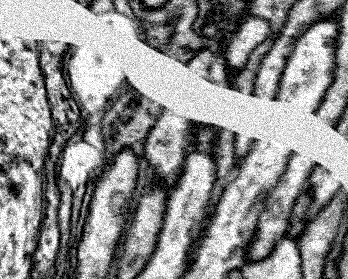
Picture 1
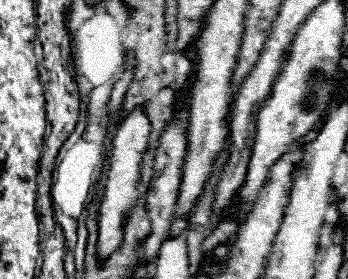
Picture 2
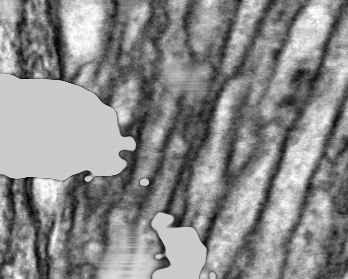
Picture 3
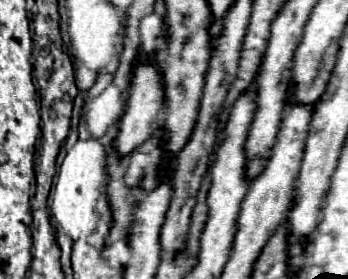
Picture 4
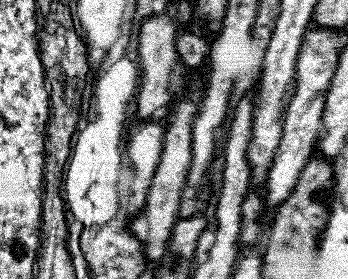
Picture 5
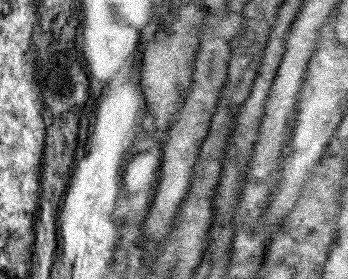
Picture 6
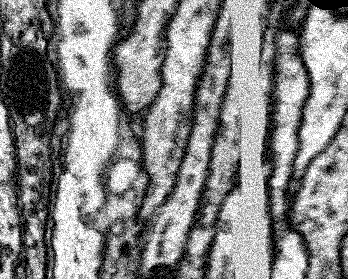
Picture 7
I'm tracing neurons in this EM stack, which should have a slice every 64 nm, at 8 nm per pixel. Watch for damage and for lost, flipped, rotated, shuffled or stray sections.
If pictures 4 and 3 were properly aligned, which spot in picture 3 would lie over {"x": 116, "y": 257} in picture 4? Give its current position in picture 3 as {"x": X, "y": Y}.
{"x": 90, "y": 245}

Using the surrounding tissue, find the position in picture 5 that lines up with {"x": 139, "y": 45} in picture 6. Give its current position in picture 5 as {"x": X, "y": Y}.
{"x": 135, "y": 12}

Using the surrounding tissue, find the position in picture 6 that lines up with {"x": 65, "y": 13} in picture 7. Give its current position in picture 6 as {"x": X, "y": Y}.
{"x": 97, "y": 2}

